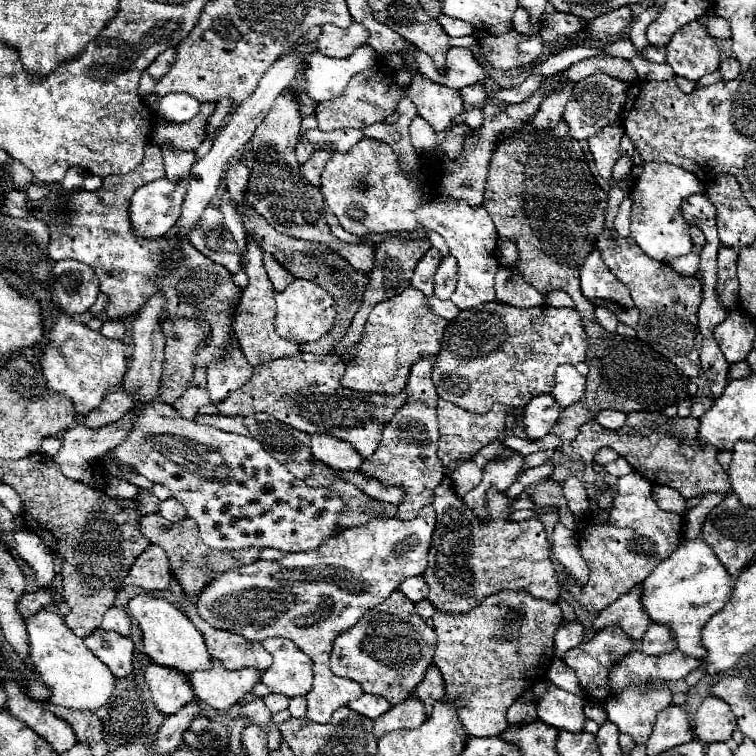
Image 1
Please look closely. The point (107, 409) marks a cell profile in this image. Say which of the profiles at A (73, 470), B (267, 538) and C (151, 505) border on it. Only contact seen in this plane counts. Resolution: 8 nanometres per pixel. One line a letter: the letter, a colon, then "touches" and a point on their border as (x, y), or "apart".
A: touches (106, 424)
B: touches (132, 391)
C: apart

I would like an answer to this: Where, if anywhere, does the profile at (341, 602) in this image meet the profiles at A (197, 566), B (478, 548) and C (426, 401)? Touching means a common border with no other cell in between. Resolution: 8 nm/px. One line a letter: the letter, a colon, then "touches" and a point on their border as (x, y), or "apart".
A: touches (224, 572)
B: touches (431, 538)
C: touches (414, 516)

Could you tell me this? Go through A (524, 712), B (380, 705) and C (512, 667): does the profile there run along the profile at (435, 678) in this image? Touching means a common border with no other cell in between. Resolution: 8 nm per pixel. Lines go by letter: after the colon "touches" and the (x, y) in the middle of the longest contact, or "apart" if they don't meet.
A: apart
B: apart
C: touches (442, 677)

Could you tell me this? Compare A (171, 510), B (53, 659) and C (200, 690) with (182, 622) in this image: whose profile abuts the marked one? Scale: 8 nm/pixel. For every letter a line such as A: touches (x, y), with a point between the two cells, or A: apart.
A: apart
B: apart
C: touches (201, 669)

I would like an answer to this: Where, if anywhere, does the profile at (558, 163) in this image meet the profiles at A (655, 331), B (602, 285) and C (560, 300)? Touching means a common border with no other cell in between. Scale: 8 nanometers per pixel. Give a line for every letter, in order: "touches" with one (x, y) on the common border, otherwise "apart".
A: touches (596, 239)
B: touches (579, 276)
C: touches (563, 292)

